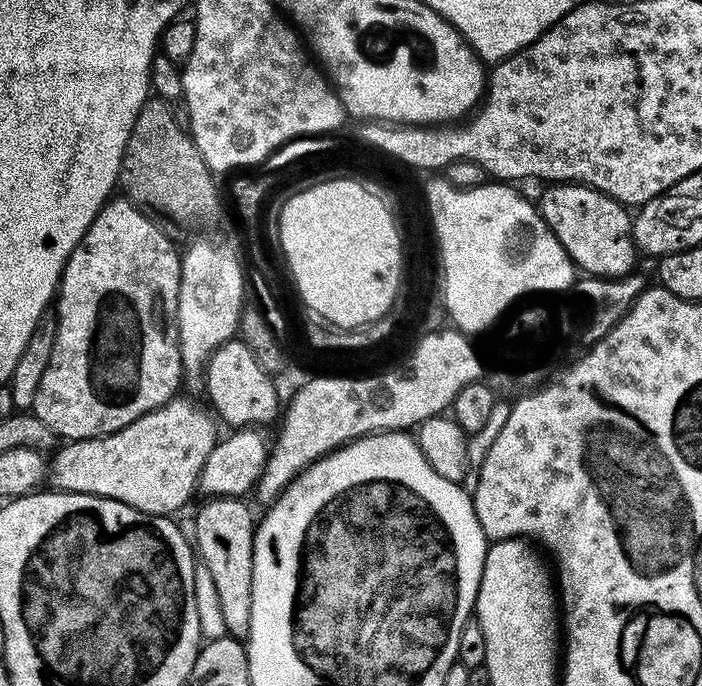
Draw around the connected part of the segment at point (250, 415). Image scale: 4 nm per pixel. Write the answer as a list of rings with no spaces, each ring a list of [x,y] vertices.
[[[239,338],[228,340],[216,348],[207,363],[206,393],[212,403],[211,411],[221,421],[224,419],[232,430],[270,423],[282,412],[282,400],[280,404],[280,396],[276,393],[276,384],[272,379],[270,373],[256,361],[250,346],[246,346]]]

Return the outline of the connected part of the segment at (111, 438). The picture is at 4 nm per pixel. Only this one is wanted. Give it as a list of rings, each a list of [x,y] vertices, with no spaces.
[[[180,399],[169,400],[164,407],[155,408],[108,436],[65,443],[65,448],[50,460],[51,487],[114,498],[151,516],[179,513],[192,491],[197,491],[202,466],[206,466],[210,450],[218,442],[217,421],[207,411],[199,412],[190,401]]]

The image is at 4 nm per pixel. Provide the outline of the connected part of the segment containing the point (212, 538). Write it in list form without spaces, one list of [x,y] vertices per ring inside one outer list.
[[[218,496],[203,501],[205,504],[194,512],[198,526],[198,550],[195,555],[210,570],[210,578],[222,606],[222,618],[228,635],[247,637],[252,613],[252,579],[254,578],[254,542],[256,529],[252,512],[243,499],[235,496]]]

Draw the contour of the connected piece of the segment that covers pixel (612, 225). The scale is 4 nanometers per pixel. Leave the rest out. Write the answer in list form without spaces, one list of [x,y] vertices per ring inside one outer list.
[[[556,182],[545,188],[548,189],[541,194],[540,200],[538,199],[540,217],[558,238],[558,242],[562,242],[566,254],[581,273],[607,280],[623,280],[637,271],[638,253],[636,243],[632,241],[632,216],[625,205],[619,204],[613,196],[608,196],[586,184]]]

